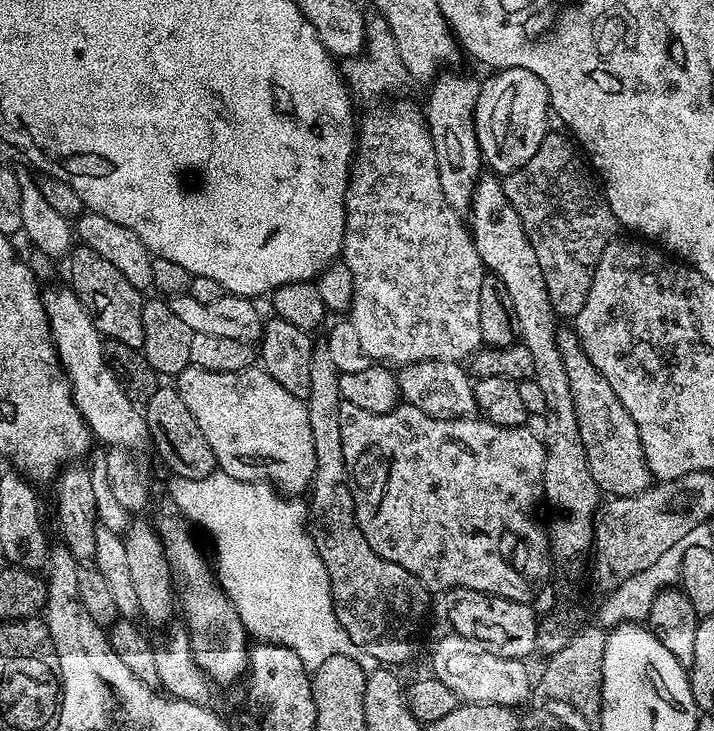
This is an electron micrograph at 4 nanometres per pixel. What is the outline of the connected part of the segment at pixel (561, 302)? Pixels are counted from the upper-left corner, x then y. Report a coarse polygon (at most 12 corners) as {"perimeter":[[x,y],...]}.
{"perimeter":[[556,130],[502,183],[557,317],[586,306],[618,225]]}

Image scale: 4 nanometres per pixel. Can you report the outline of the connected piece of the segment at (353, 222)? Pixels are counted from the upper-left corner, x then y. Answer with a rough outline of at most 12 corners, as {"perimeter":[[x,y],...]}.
{"perimeter":[[421,109],[361,119],[344,199],[369,361],[464,362],[486,269]]}

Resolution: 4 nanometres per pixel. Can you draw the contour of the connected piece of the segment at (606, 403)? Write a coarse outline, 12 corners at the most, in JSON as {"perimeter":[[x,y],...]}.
{"perimeter":[[556,333],[586,462],[601,493],[651,488],[638,426],[586,358]]}

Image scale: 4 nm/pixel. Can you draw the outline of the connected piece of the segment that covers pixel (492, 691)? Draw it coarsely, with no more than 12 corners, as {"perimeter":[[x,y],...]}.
{"perimeter":[[465,636],[432,648],[431,675],[465,704],[519,709],[524,660]]}

